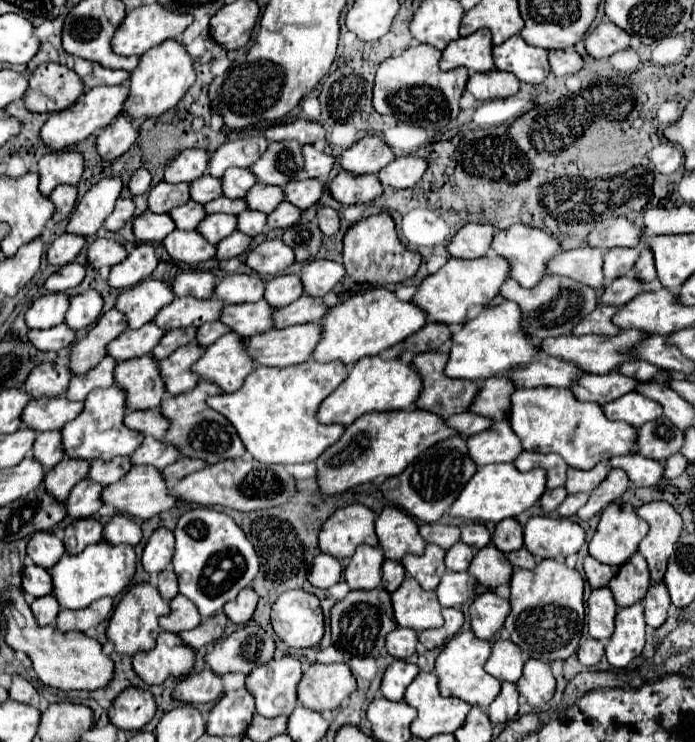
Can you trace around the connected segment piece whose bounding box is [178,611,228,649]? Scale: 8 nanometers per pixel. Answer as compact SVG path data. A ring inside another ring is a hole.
M218 611L216 615L212 615L208 619L202 619L198 627L194 627L190 631L182 631L178 635L180 635L180 639L184 639L184 643L188 647L198 649L202 645L208 645L208 643L218 641L224 635L226 621L228 621L228 617L224 615L224 611Z

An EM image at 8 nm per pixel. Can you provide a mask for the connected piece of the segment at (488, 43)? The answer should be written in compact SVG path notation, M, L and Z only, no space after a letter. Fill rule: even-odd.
M480 29L468 37L460 37L442 51L440 69L450 71L466 67L470 71L486 73L494 69L492 37L488 29Z

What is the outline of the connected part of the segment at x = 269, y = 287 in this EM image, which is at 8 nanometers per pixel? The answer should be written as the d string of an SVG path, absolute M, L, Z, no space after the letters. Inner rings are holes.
M280 275L266 283L264 299L272 307L286 307L288 303L294 303L296 299L300 299L300 295L304 295L300 277L298 275Z

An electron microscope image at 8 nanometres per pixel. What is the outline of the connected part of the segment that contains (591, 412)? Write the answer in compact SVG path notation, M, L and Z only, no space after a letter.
M536 387L514 391L510 425L526 451L558 453L576 469L592 469L596 463L606 463L616 455L638 453L636 429L632 425L608 421L602 405L578 401L570 389Z

